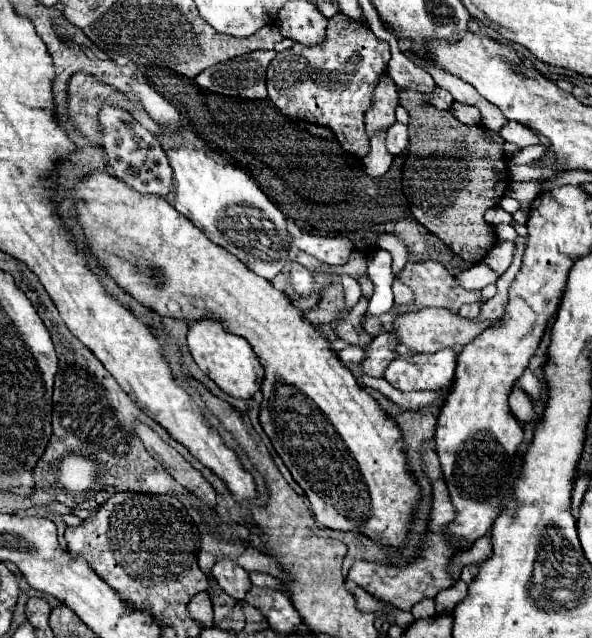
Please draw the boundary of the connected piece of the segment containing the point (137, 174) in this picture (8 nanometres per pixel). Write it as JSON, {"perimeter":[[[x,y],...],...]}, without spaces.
{"perimeter":[[[104,104],[98,114],[98,120],[102,124],[102,146],[108,154],[108,164],[112,166],[114,176],[126,182],[130,188],[138,190],[140,194],[154,194],[166,198],[172,186],[172,168],[158,140],[126,110],[118,106]]]}

